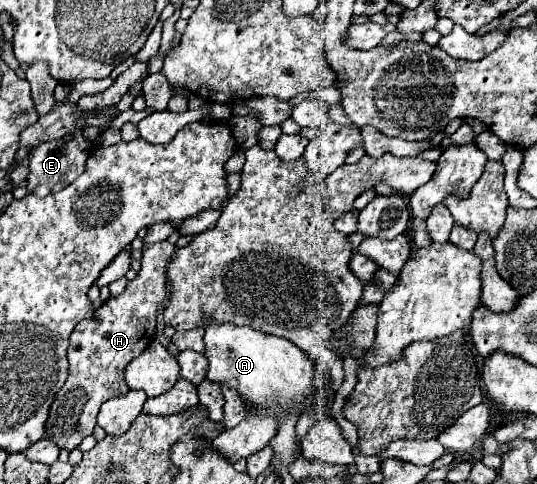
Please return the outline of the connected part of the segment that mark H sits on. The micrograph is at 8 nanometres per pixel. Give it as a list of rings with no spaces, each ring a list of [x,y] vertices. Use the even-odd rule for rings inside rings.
[[[167,240],[143,246],[143,260],[137,278],[127,284],[121,296],[109,298],[101,308],[97,308],[97,320],[83,320],[73,330],[67,354],[69,376],[65,386],[57,392],[45,422],[45,438],[55,442],[59,448],[77,448],[81,440],[93,432],[101,404],[129,392],[123,372],[125,366],[153,342],[155,316],[165,298],[165,272],[175,250],[177,246]]]

